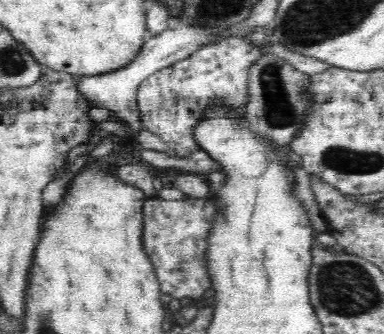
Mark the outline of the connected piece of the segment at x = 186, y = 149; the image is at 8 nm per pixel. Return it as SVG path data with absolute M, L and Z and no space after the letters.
M226 36L147 76L137 92L142 126L169 144L176 157L187 157L197 151L200 148L194 140L193 130L205 117L210 103L226 106L238 117L244 117L249 97L249 66L262 53L262 48L251 44L246 37Z

